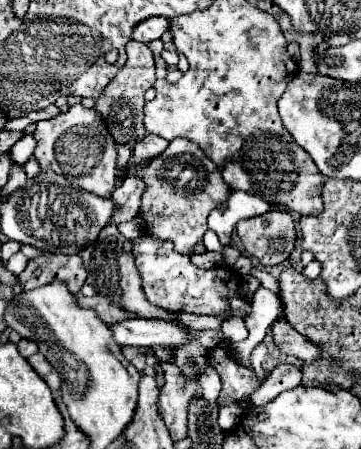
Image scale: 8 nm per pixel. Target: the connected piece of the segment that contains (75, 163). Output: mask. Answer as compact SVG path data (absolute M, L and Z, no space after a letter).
M76 104L68 112L60 112L56 118L36 122L36 150L34 158L42 170L54 170L64 176L70 186L92 192L102 198L110 198L116 190L116 144L100 122L100 116L92 108Z

